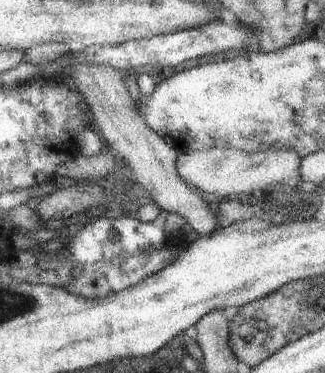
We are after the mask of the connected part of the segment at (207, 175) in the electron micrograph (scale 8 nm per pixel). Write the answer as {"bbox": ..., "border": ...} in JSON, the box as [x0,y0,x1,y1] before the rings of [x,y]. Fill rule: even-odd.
{"bbox":[175,148,302,201],"border":[[[210,148],[204,151],[179,151],[175,166],[177,174],[187,184],[206,194],[214,194],[218,201],[227,200],[229,196],[249,194],[255,190],[269,191],[276,184],[290,186],[292,191],[299,188],[299,166],[302,158],[294,150],[269,148],[259,152],[239,152],[233,148]]]}

